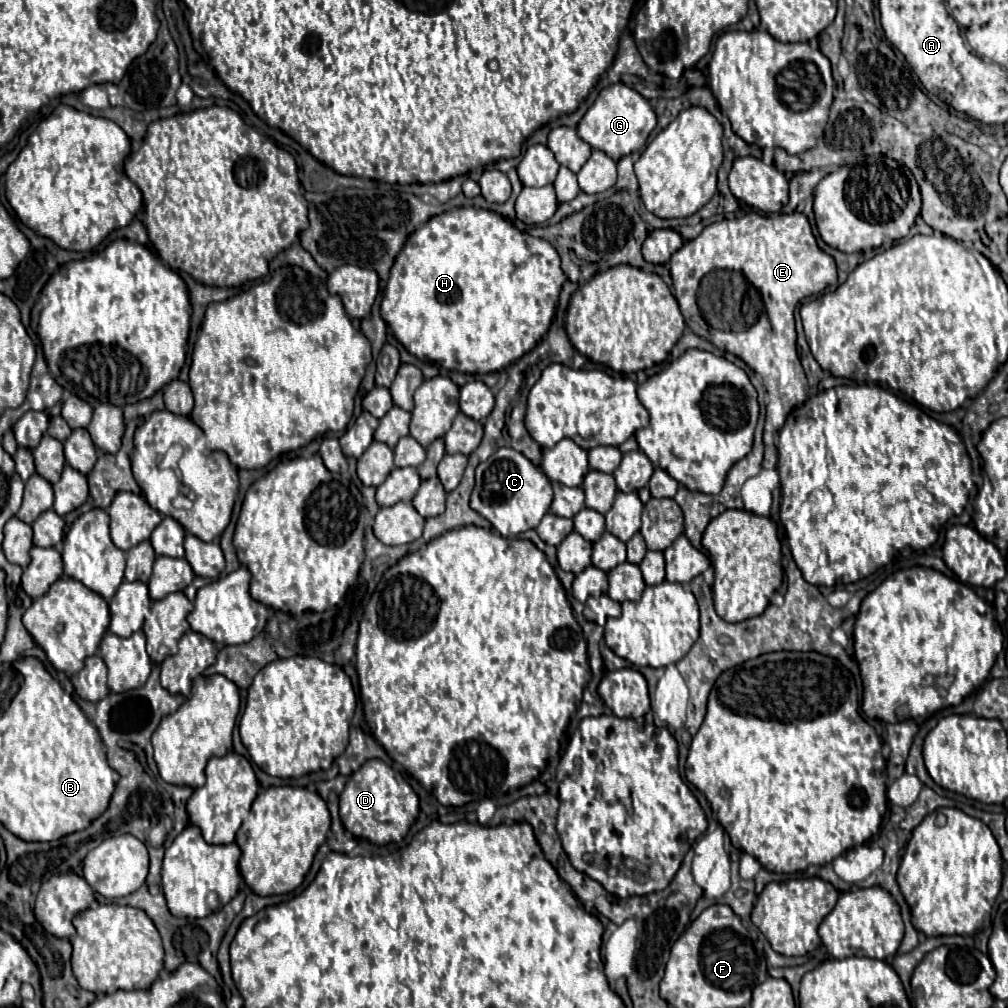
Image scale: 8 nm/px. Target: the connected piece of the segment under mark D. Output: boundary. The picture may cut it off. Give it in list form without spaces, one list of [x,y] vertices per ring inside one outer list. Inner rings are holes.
[[[378,758],[368,760],[360,770],[356,770],[346,782],[344,792],[340,794],[340,818],[346,830],[380,846],[400,842],[408,834],[418,812],[420,808],[416,792],[410,788],[400,772],[392,770]]]

